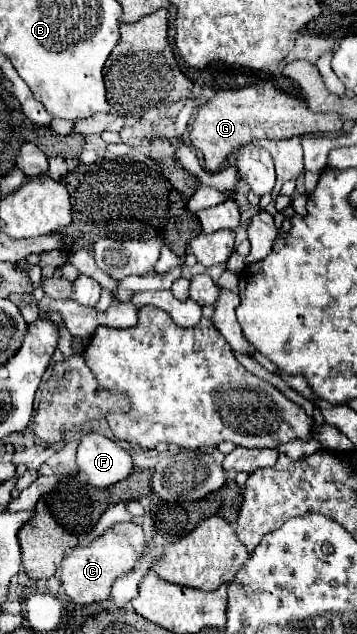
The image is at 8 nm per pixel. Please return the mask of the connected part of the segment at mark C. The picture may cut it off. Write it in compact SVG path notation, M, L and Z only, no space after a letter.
M126 521L116 523L114 527L104 531L100 537L96 537L86 547L72 549L60 565L60 581L62 581L66 595L74 603L80 603L80 605L106 601L110 597L114 579L122 573L128 573L134 567L134 563L142 555L145 545L146 539L142 527L132 521Z

